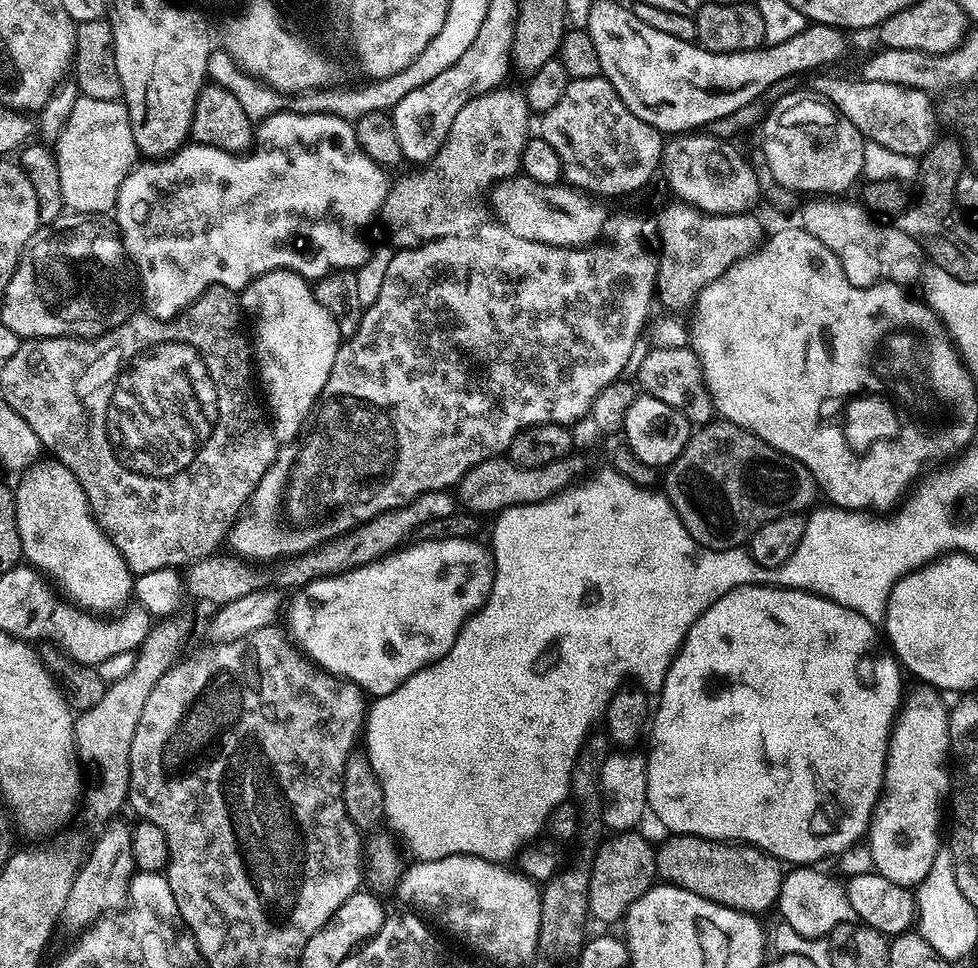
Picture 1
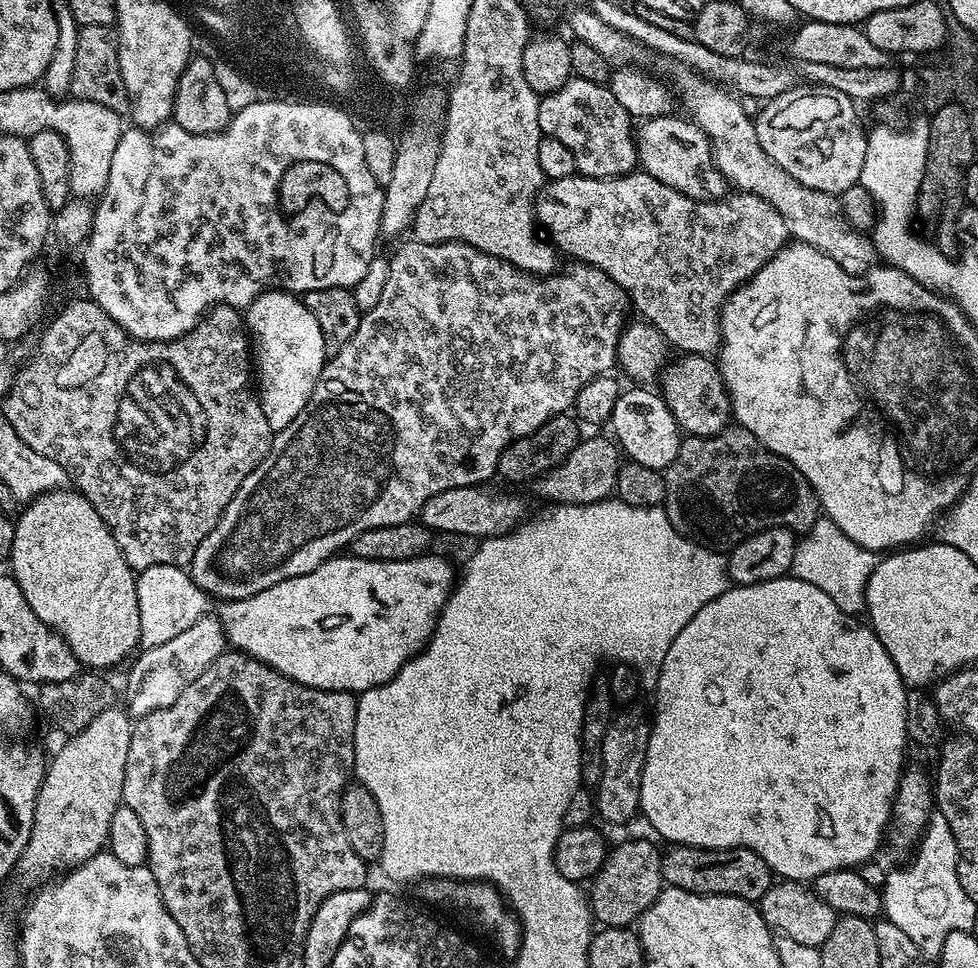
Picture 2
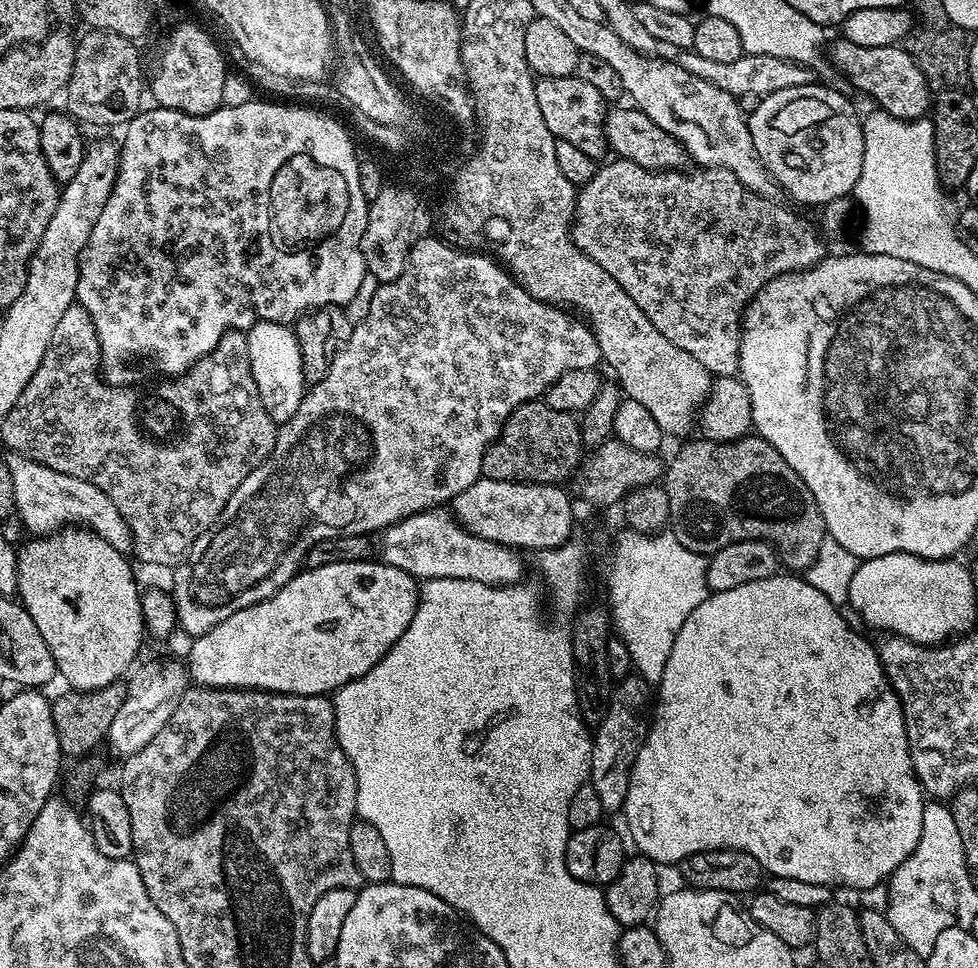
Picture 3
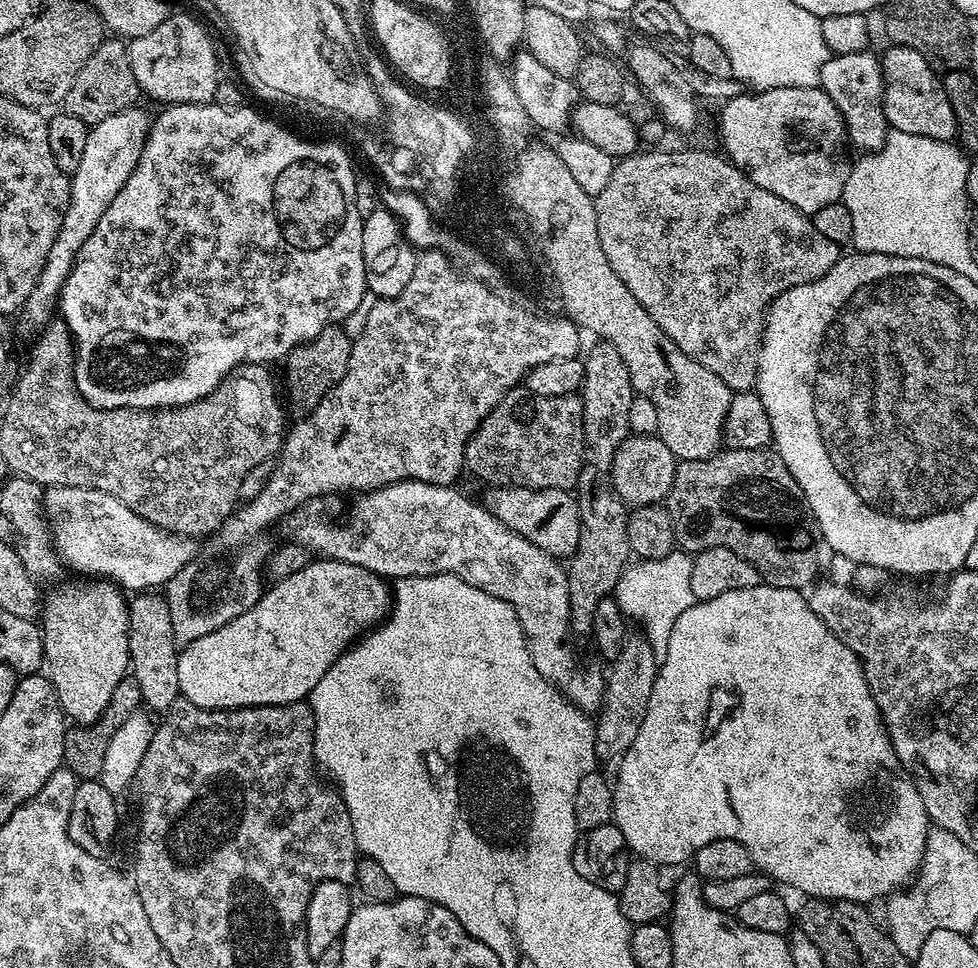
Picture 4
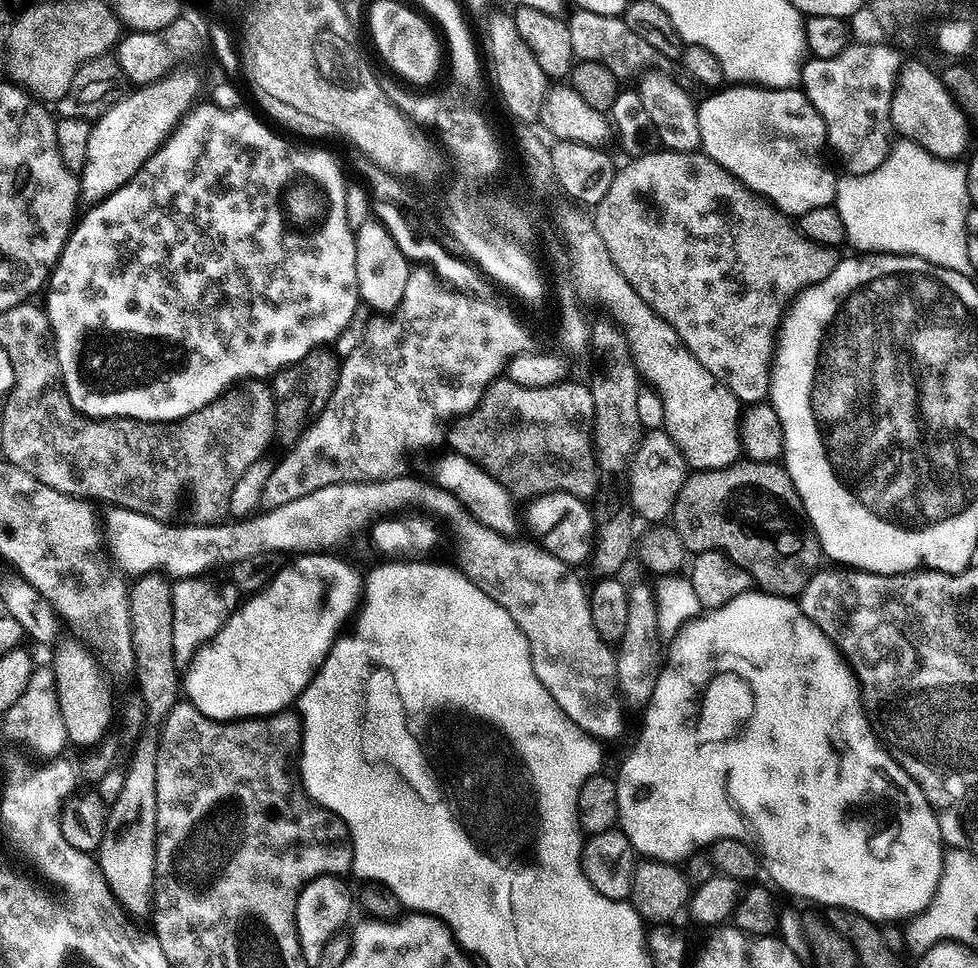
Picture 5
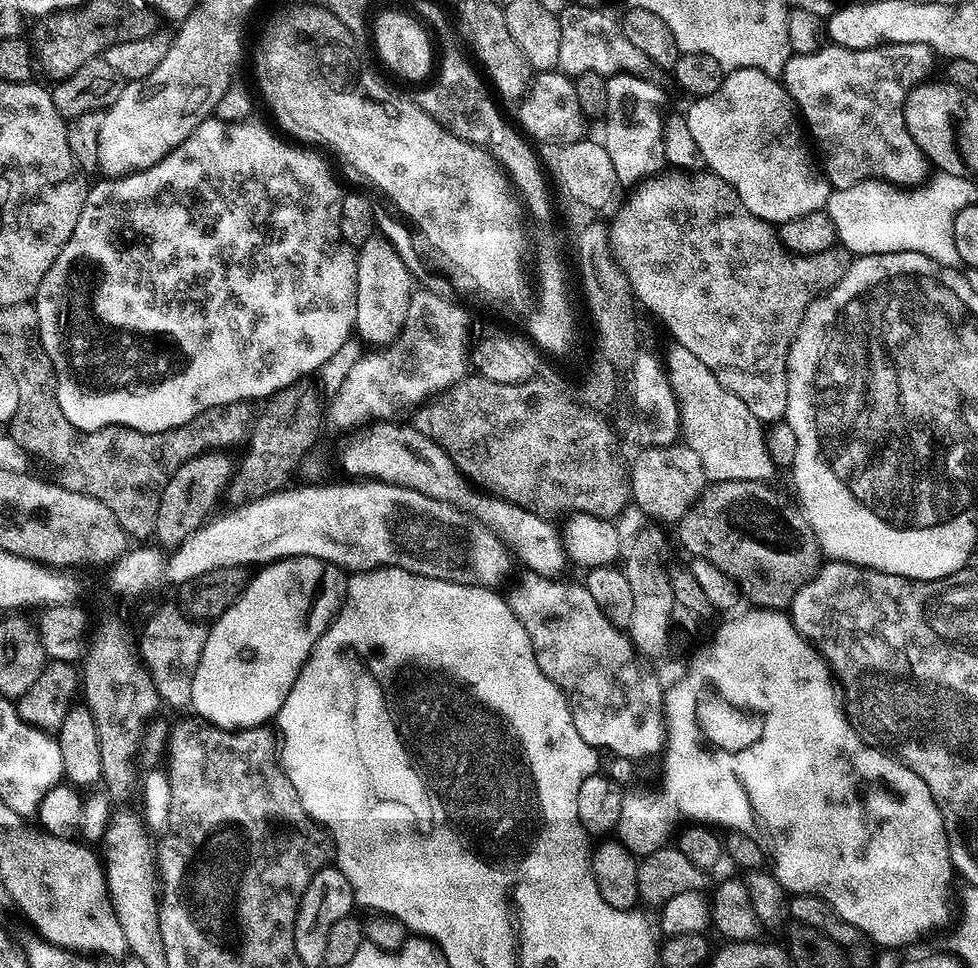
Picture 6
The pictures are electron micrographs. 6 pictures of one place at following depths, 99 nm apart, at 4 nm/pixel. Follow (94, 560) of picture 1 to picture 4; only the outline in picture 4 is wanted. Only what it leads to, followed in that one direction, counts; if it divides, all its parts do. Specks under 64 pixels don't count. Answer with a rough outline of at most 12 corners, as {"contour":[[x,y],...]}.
{"contour":[[104,578],[42,600],[46,672],[76,726],[130,672],[129,601]]}

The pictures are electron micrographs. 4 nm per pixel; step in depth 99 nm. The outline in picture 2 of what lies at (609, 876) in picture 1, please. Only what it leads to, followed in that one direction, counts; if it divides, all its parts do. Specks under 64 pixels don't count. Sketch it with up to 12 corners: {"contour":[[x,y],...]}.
{"contour":[[624,840],[590,884],[597,925],[627,928],[665,887],[661,849]]}

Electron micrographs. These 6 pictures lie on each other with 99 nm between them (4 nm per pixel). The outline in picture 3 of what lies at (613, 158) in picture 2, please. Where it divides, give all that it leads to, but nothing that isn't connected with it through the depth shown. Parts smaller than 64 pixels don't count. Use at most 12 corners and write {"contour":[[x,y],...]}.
{"contour":[[576,75],[536,80],[557,140],[609,155],[606,102]]}

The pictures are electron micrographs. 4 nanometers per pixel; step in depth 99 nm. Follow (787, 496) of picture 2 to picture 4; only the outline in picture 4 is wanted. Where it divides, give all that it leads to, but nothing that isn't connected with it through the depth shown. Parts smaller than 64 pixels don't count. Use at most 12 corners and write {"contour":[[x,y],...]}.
{"contour":[[771,447],[679,461],[676,543],[804,590],[822,533]]}

